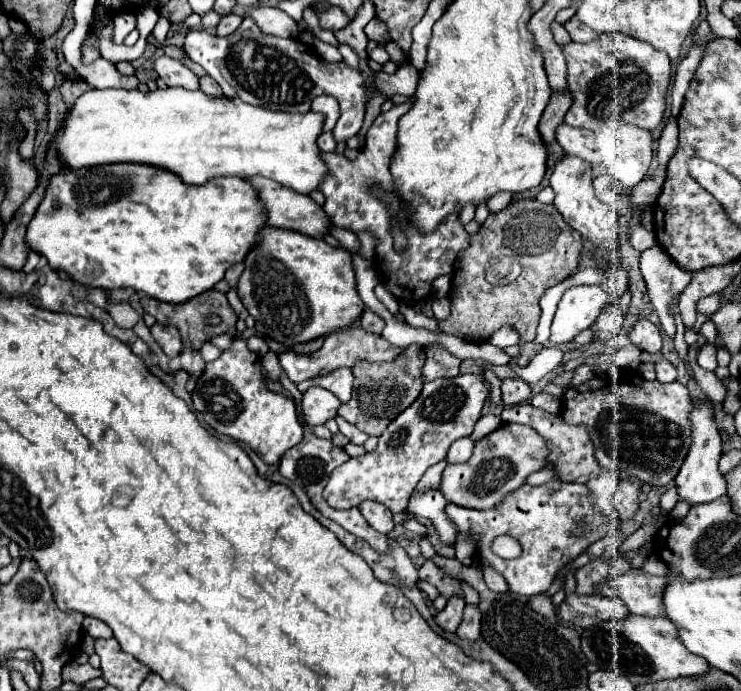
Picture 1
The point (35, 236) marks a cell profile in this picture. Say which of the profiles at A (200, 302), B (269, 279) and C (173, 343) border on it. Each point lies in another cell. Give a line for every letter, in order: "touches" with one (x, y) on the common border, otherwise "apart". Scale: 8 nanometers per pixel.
A: touches (176, 302)
B: touches (255, 242)
C: apart

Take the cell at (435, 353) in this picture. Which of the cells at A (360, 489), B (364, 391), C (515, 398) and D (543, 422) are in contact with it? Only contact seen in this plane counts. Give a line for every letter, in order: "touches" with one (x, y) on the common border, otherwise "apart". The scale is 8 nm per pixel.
A: touches (442, 377)
B: touches (424, 364)
C: apart
D: apart

